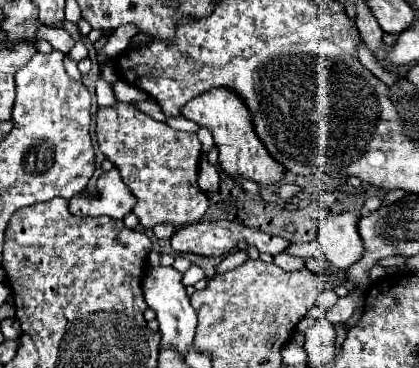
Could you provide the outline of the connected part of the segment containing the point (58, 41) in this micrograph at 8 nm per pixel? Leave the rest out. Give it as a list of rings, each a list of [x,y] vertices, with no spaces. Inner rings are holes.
[[[41,25],[37,31],[37,37],[48,41],[55,50],[67,54],[74,46],[75,42],[68,32],[59,28]]]

